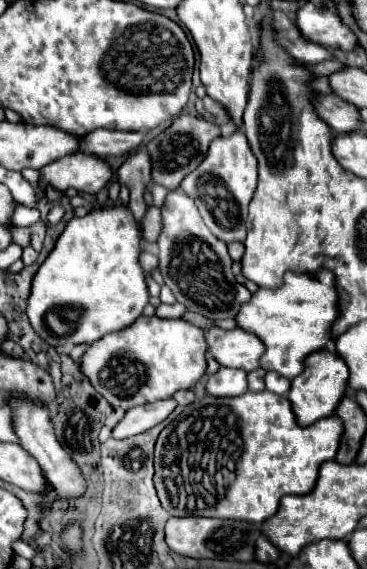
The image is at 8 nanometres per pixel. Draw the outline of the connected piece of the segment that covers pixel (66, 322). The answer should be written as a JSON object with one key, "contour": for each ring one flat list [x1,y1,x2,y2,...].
{"contour":[[127,206,91,208,83,218,71,218,53,252,33,278,27,316,33,330,51,346,91,344,137,320,149,302,145,270,139,264,141,230]]}

